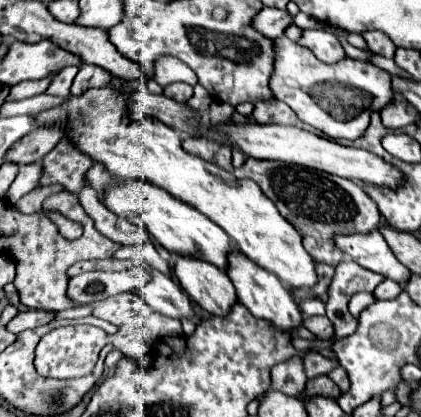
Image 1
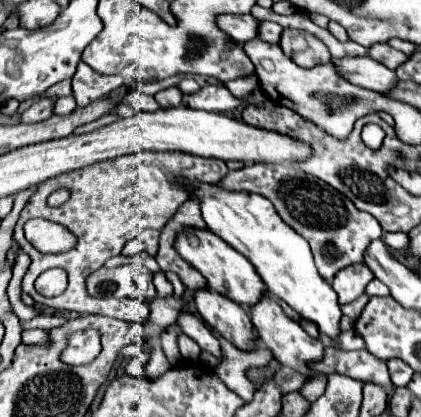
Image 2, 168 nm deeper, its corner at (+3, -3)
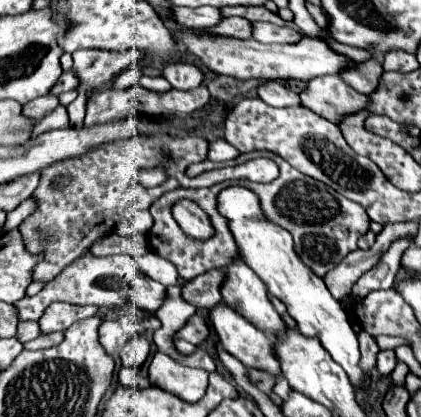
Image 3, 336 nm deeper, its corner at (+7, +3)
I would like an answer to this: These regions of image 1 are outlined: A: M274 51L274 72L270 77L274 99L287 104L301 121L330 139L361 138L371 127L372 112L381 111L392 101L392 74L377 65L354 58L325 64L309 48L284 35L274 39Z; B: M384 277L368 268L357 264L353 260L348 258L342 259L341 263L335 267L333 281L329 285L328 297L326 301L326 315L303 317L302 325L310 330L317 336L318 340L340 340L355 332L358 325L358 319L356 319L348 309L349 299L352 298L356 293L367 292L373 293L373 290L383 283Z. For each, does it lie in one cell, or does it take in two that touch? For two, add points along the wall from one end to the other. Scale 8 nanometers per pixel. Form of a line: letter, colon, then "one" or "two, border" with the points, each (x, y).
A: one
B: two, border (326, 315), (334, 328), (333, 339)

